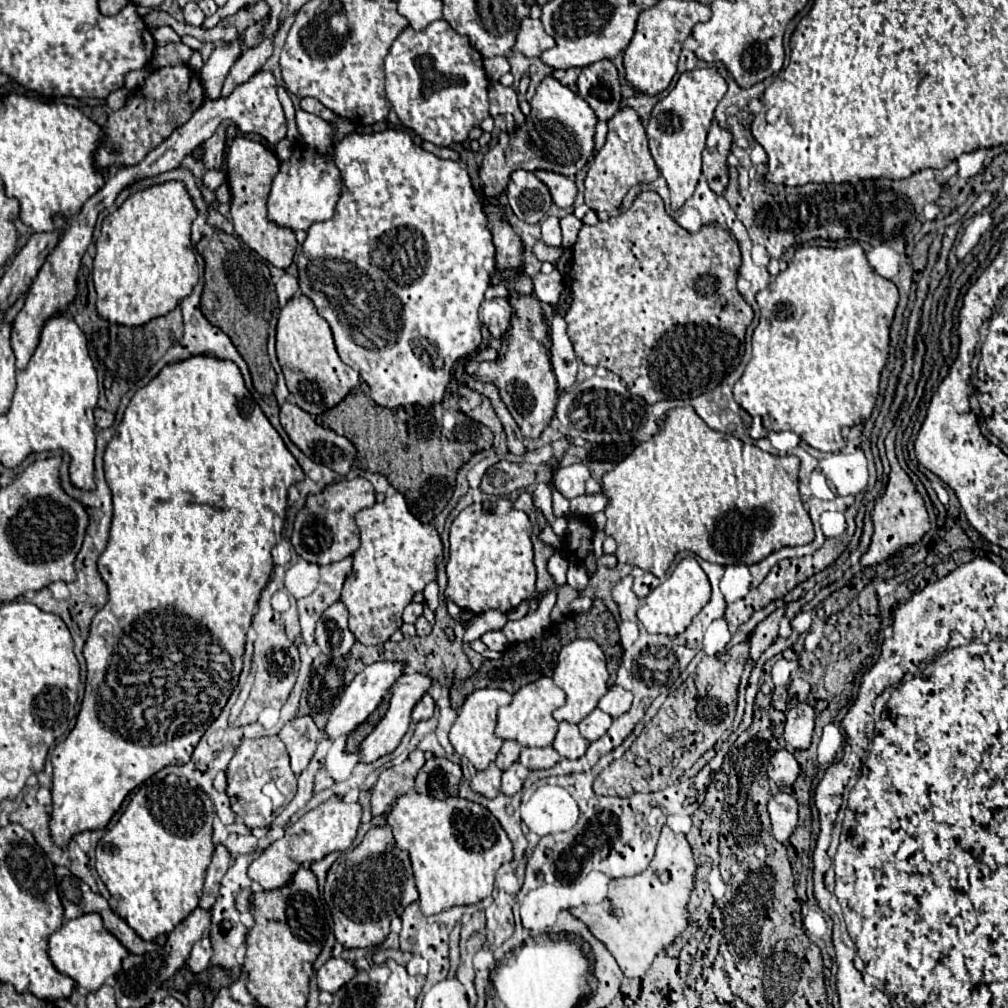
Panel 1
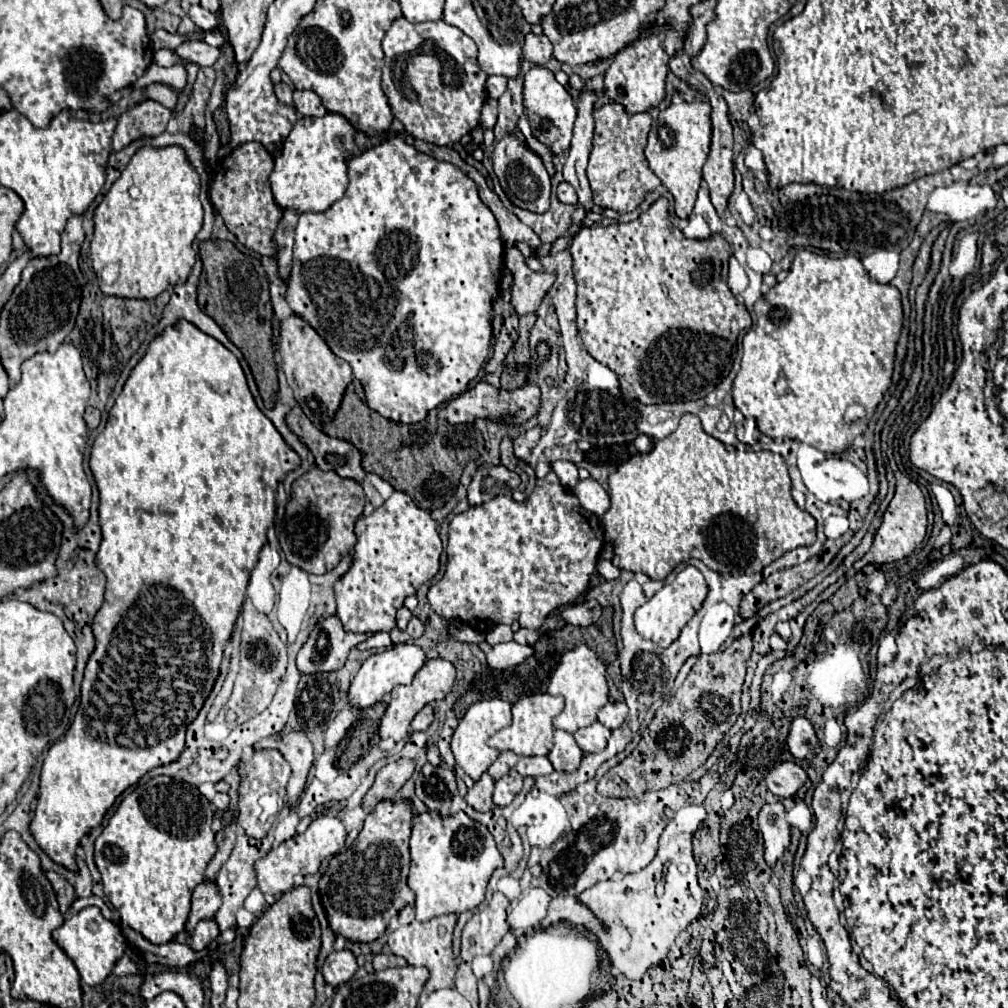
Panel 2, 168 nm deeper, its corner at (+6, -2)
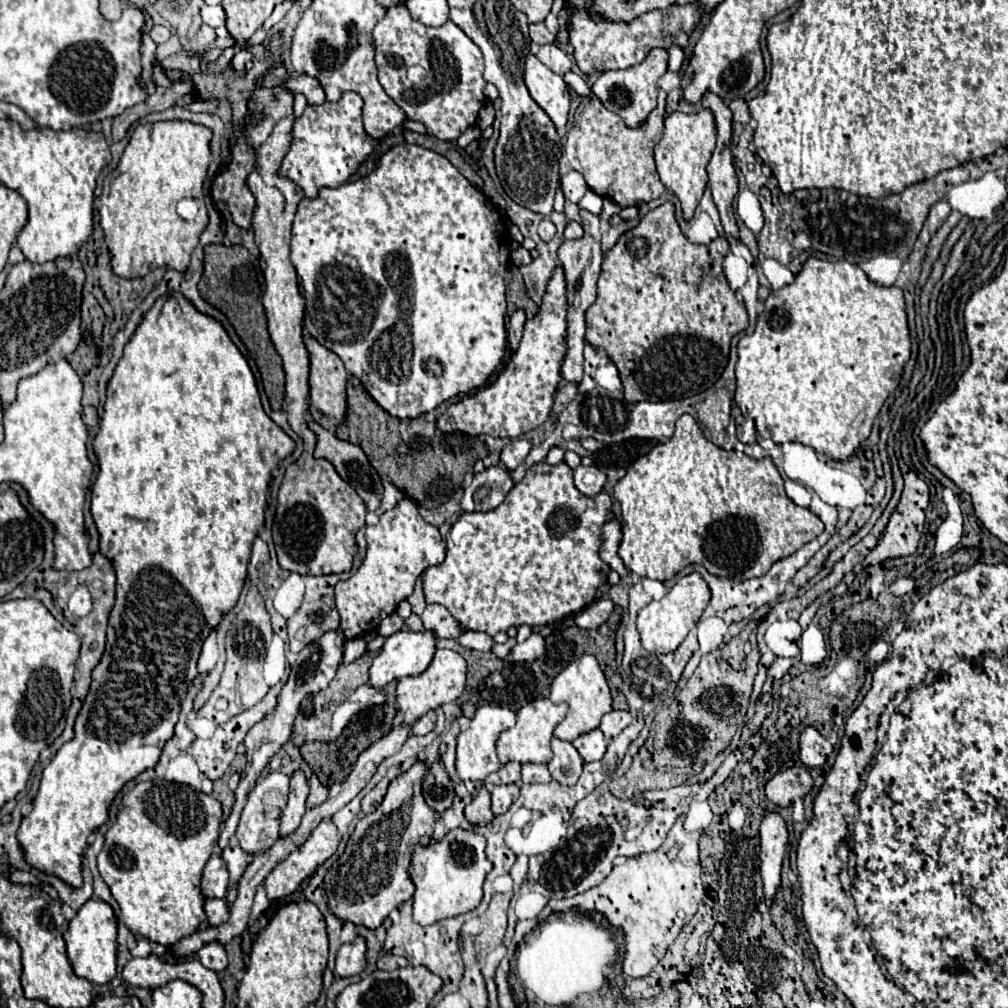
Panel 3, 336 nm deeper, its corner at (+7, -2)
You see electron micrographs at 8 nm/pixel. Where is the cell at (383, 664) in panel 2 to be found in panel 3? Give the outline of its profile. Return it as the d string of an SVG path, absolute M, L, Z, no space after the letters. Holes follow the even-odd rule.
M399 630L399 632L395 632L393 636L389 636L385 640L385 646L373 658L373 664L369 670L369 684L375 688L383 688L389 682L395 682L403 676L417 676L417 674L425 672L433 660L435 650L437 650L437 636L433 630L421 630L421 632Z

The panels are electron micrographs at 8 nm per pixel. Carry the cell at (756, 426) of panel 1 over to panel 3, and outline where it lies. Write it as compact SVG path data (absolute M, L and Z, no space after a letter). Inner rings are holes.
M740 415L735 418L737 425L737 437L743 444L754 444L756 442L755 423L752 419L747 419Z

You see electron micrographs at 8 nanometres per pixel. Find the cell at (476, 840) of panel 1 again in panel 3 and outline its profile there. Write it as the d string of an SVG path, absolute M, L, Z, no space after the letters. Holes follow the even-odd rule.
M461 828L451 830L443 840L431 842L427 848L417 848L409 866L411 880L415 882L417 890L413 894L413 918L417 924L435 924L445 918L453 918L465 912L471 912L479 906L483 898L483 880L485 874L491 870L491 862L485 858L485 840L475 832L467 832Z

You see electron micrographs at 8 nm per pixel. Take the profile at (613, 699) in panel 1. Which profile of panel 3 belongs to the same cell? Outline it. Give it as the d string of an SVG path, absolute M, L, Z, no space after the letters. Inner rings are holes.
M613 710L609 712L607 716L603 716L601 720L601 732L607 736L607 738L615 738L617 734L621 734L629 724L631 724L631 714L629 712L623 712L623 710Z

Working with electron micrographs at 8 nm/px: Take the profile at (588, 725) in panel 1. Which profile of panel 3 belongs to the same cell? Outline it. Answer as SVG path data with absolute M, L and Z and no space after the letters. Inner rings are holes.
M597 728L593 732L587 732L583 736L579 736L577 740L573 740L573 746L577 748L577 752L581 754L581 758L585 762L595 762L601 760L605 750L607 750L607 740L603 736L603 732Z

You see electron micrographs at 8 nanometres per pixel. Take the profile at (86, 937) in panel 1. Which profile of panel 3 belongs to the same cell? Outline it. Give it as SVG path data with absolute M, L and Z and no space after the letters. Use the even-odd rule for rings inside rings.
M89 900L81 906L77 916L69 922L69 930L63 934L67 942L67 958L79 978L93 984L107 984L115 978L117 968L117 920L113 908L103 900Z

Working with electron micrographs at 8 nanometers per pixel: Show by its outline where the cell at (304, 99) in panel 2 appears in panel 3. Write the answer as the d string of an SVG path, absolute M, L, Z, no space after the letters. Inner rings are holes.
M299 74L299 76L291 78L291 80L287 80L287 88L293 94L303 92L307 96L309 104L323 104L323 100L325 100L325 92L323 92L319 80L309 76L309 74Z

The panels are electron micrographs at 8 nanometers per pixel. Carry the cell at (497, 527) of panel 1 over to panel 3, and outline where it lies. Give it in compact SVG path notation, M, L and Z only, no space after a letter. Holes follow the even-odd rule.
M547 462L533 464L527 470L525 478L511 488L511 492L507 494L507 498L495 510L491 510L491 512L463 514L453 524L453 528L447 534L447 556L445 556L445 560L441 564L437 564L437 566L425 568L425 572L423 572L423 590L425 590L427 604L441 604L441 606L445 606L451 612L451 616L459 622L459 626L463 630L487 632L489 636L495 636L499 632L507 632L511 626L519 628L521 624L527 624L527 626L545 626L545 624L551 624L555 620L561 620L561 618L565 618L569 614L573 616L573 614L581 612L585 606L589 606L595 600L597 588L607 582L607 574L611 572L611 568L599 558L601 528L603 528L603 524L607 524L607 522L613 520L611 504L613 502L611 502L611 496L607 492L599 492L597 496L585 496L585 494L581 494L577 490L577 486L573 484L573 470L565 462L559 462L555 466L551 466Z

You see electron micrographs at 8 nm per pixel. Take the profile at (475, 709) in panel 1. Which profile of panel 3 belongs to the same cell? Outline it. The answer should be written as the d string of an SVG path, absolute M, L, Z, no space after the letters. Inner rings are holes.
M487 704L475 712L471 728L461 732L457 738L457 774L461 780L485 780L491 772L497 772L501 768L495 754L495 742L499 734L509 730L511 726L515 726L515 714L509 708Z

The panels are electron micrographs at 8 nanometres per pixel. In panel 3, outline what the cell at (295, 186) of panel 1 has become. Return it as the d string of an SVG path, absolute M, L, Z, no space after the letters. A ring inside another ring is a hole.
M343 92L337 102L323 102L319 106L307 106L301 118L293 126L293 142L285 154L279 174L293 180L307 198L315 198L319 188L337 188L349 180L351 174L367 160L379 140L371 138L361 120L363 100L357 92Z

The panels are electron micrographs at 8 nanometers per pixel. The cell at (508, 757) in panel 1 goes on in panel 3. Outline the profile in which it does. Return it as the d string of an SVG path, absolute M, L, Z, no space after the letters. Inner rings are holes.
M511 762L511 764L505 764L497 774L501 778L503 784L513 784L513 782L519 782L519 772L521 772L521 764L519 762Z

